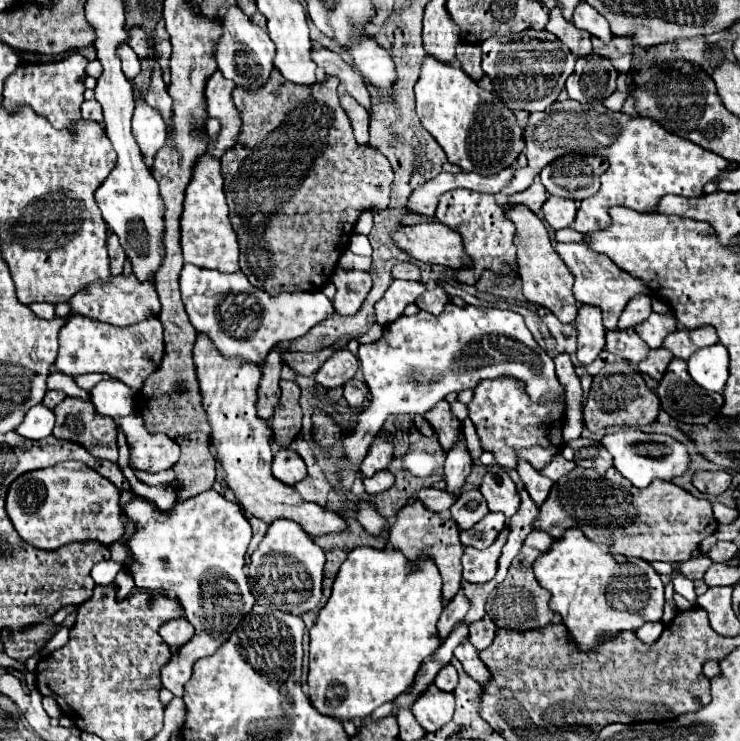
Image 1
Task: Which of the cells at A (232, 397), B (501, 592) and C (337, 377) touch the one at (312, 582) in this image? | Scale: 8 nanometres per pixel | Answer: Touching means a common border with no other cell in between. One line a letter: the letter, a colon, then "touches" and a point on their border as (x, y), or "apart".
A: touches (295, 522)
B: apart
C: apart

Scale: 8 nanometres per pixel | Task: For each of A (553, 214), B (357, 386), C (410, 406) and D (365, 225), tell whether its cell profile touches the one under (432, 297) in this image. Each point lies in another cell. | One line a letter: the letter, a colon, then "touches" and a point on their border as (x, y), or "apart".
A: apart
B: apart
C: touches (432, 312)
D: apart

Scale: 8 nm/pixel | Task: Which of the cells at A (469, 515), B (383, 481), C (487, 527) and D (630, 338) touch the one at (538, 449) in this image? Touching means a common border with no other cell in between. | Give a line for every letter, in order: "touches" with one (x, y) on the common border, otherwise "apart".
A: apart
B: apart
C: apart
D: apart

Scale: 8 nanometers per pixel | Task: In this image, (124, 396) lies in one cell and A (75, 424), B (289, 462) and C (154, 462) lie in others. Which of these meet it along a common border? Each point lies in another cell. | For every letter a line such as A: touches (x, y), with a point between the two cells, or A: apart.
A: touches (100, 412)
B: apart
C: touches (126, 416)

